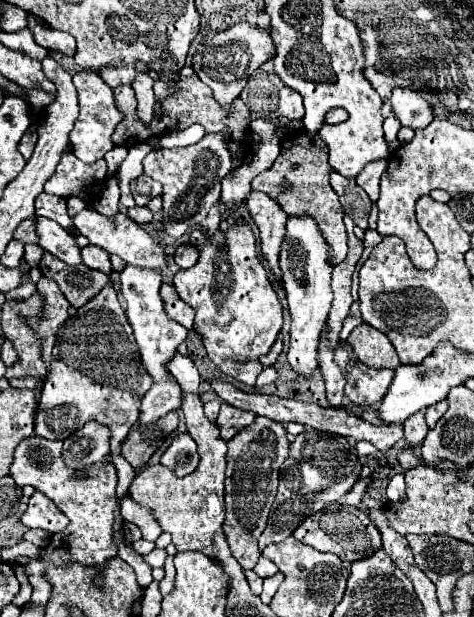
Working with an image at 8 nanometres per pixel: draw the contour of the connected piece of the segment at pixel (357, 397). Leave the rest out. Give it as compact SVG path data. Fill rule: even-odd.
M343 341L343 349L351 357L345 351L341 351L341 347L339 347L335 351L335 363L339 367L345 367L345 377L347 377L345 395L349 397L349 401L353 405L361 405L361 407L379 405L393 381L395 371L393 369L371 369L363 363L355 361L353 359L355 351L347 341Z

